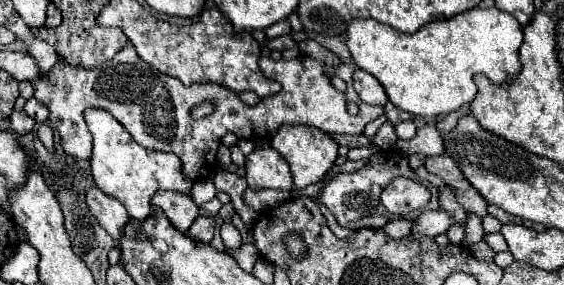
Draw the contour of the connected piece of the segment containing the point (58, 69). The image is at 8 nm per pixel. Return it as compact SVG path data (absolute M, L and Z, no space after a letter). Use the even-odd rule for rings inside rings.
M127 43L109 63L105 65L97 65L97 67L73 67L69 65L67 61L57 61L51 71L43 77L37 77L33 83L35 87L35 99L39 99L43 105L49 107L49 121L51 121L51 127L59 131L61 135L61 145L63 145L63 151L75 159L83 159L87 161L91 158L92 154L92 142L88 142L88 129L85 125L85 119L83 119L83 113L87 107L97 107L97 109L103 109L107 113L111 113L121 125L125 131L131 133L131 137L141 143L143 147L147 149L155 149L155 151L169 151L169 153L175 153L181 163L183 163L183 173L191 179L197 179L197 181L203 181L203 179L209 179L213 177L215 173L215 167L217 167L217 149L221 145L221 139L225 137L225 133L233 131L237 137L243 137L243 139L257 139L257 137L273 137L277 133L277 129L281 125L313 125L317 129L323 129L327 133L345 133L345 135L359 135L363 133L363 127L377 119L379 115L383 115L383 107L375 107L375 105L369 105L369 103L363 103L355 89L353 89L353 71L357 69L355 63L341 63L339 67L335 69L329 69L325 67L323 63L317 63L309 57L299 57L299 59L293 59L293 61L287 61L287 59L271 59L271 57L261 57L259 61L261 65L261 71L273 79L273 81L279 81L283 87L277 95L271 95L271 97L265 97L261 99L257 105L249 107L245 105L233 91L221 87L221 85L181 85L181 81L149 67L145 61L141 61L141 57L135 53L133 45ZM331 73L335 73L337 77L341 77L345 83L347 83L347 91L341 93L337 91L333 85L331 85ZM183 91L193 91L193 97L187 101L189 105L185 107L183 105ZM205 101L211 101L213 103L213 113L195 121L191 119L191 109L195 105L201 105ZM347 101L353 101L357 103L359 111L357 115L349 115L347 111Z

